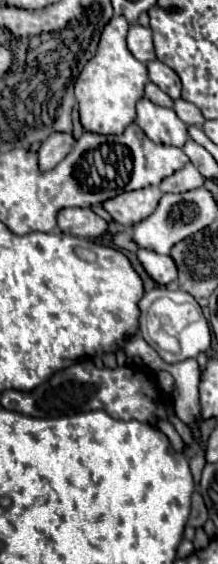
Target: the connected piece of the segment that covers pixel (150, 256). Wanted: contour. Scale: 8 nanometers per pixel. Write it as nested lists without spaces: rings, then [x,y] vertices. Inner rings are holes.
[[[138,250],[138,260],[156,284],[164,286],[176,280],[176,264],[172,262],[170,256],[162,256],[152,250]]]

